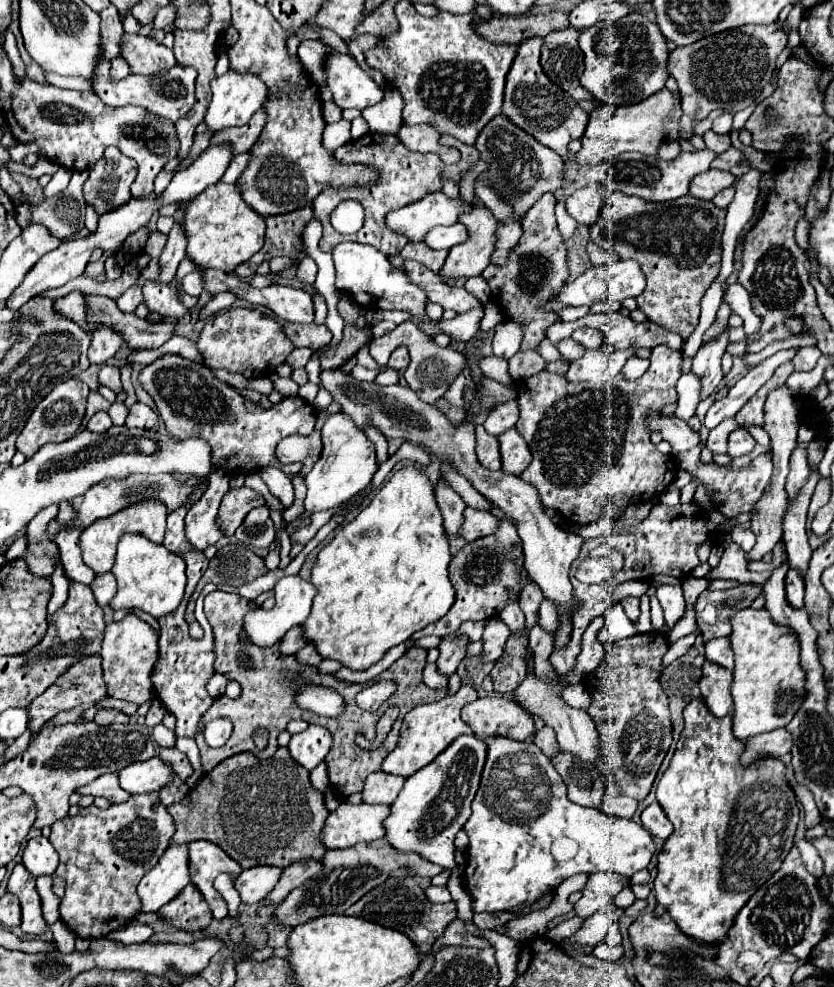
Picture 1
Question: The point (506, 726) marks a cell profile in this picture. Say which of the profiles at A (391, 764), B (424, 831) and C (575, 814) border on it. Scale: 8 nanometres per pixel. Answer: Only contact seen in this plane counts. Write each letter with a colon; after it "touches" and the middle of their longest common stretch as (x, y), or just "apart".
A: touches (464, 719)
B: touches (478, 737)
C: touches (508, 736)

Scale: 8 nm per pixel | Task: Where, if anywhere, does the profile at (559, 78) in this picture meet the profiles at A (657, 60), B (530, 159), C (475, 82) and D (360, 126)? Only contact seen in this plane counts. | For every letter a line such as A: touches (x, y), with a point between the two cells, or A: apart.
A: touches (583, 68)
B: apart
C: apart
D: apart

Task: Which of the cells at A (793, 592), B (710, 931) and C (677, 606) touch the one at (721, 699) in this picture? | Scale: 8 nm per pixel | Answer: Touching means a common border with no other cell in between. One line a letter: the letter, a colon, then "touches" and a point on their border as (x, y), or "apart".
A: apart
B: touches (711, 710)
C: apart

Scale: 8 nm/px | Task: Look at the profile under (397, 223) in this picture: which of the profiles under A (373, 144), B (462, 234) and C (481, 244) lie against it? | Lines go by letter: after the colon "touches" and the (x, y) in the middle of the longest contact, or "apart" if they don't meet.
A: touches (403, 206)
B: touches (437, 226)
C: touches (463, 212)

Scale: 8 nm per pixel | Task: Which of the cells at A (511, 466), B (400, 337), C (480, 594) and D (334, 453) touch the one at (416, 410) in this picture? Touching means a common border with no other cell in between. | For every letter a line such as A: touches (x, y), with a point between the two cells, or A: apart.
A: touches (510, 473)
B: touches (418, 397)
C: touches (520, 548)
D: touches (351, 418)

